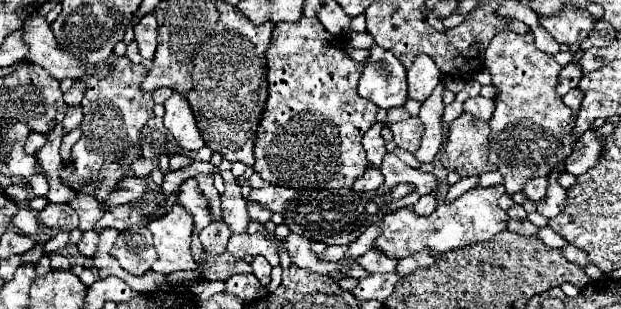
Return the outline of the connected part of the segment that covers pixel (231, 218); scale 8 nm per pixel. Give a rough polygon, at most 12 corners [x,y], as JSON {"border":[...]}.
{"border":[[222,161],[218,173],[226,191],[220,195],[222,219],[232,233],[248,227],[246,199],[232,175],[232,163]]}

